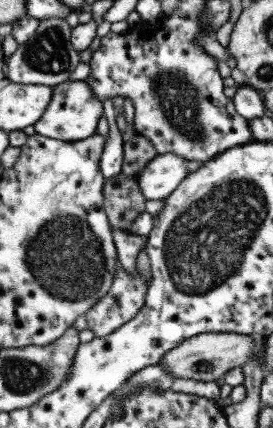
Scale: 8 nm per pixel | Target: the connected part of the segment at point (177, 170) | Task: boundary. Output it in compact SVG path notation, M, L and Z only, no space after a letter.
M174 153L155 157L139 175L139 188L148 200L163 200L187 177L187 160Z

